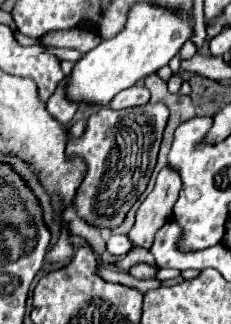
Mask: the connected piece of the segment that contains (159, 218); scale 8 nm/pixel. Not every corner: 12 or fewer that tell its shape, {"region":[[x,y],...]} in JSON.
{"region":[[165,166],[137,210],[133,246],[151,246],[179,198],[179,174]]}

